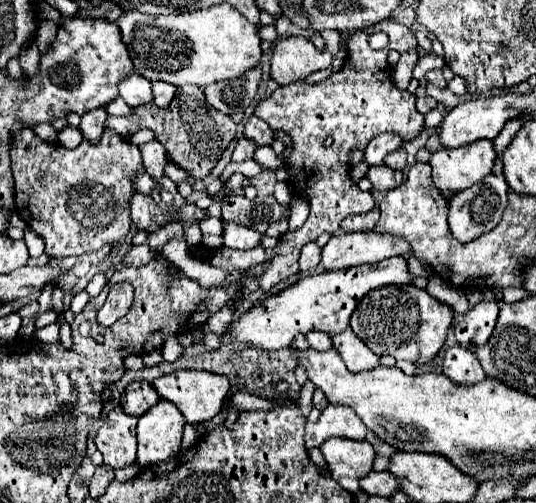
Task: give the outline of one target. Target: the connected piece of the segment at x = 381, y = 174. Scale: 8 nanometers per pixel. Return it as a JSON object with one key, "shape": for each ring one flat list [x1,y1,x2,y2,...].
{"shape":[[386,165,370,167,366,177,372,183,372,191,388,191,388,189,394,189,394,187,398,187,402,183,402,173,392,171]]}

